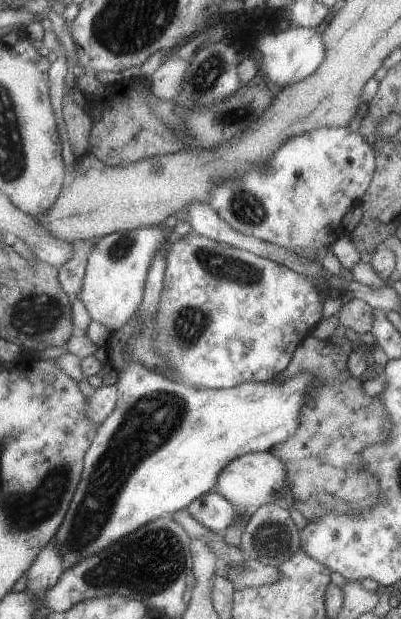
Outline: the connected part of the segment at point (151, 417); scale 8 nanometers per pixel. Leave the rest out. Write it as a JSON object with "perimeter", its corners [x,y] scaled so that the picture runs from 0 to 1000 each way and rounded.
{"perimeter":[[[324,580],[322,586],[292,606],[287,624],[294,628],[294,648],[289,658],[242,690],[242,701],[234,704],[207,745],[207,763],[200,780],[185,795],[160,838],[140,864],[132,868],[132,877],[157,903],[162,919],[187,914],[200,905],[249,893],[259,885],[284,880],[297,871],[314,866],[322,868],[347,851],[404,835],[409,830],[434,832],[444,826],[464,822],[469,814],[479,813],[484,806],[519,796],[534,784],[541,784],[546,764],[579,743],[628,730],[668,729],[691,716],[713,712],[743,693],[751,658],[766,653],[771,645],[761,632],[768,624],[781,624],[783,620],[791,620],[791,611],[783,611],[773,601],[756,601],[736,606],[731,611],[696,616],[696,619],[613,617],[594,620],[581,627],[486,627],[484,624],[464,624],[434,617],[414,607],[359,593],[344,582]]]}

